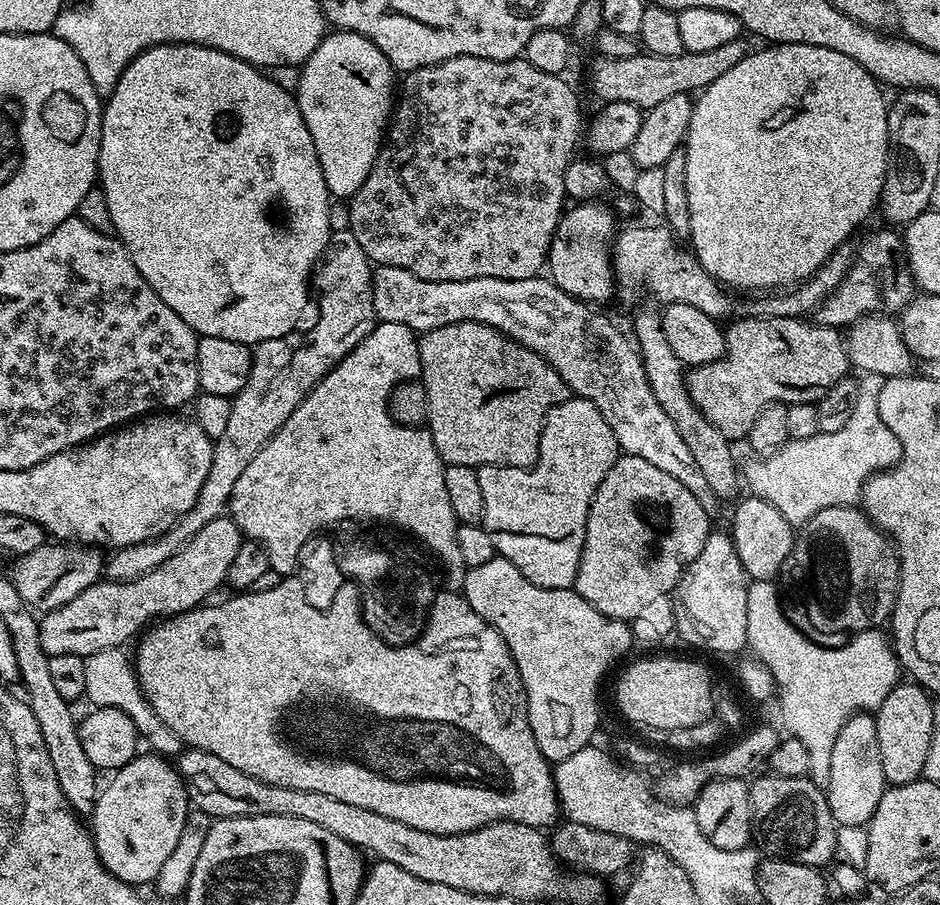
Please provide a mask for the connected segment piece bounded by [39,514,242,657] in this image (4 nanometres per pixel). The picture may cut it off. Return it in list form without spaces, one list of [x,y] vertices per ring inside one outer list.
[[[225,514],[206,522],[206,526],[202,526],[202,530],[198,530],[198,534],[194,534],[194,538],[190,538],[180,552],[152,572],[133,580],[97,580],[82,590],[78,598],[39,617],[42,650],[48,657],[98,654],[98,650],[124,646],[132,635],[135,637],[145,625],[157,618],[177,616],[179,612],[201,607],[211,597],[208,595],[218,591],[220,584],[222,588],[227,581],[230,562],[234,562],[234,554],[238,554],[241,543],[240,527],[231,515]]]

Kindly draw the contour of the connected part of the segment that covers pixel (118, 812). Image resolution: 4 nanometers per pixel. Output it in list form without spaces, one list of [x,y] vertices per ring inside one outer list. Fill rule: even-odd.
[[[137,754],[126,766],[111,773],[109,780],[112,781],[99,789],[96,804],[90,813],[92,841],[96,844],[96,854],[104,863],[104,869],[117,876],[122,883],[133,886],[151,885],[155,881],[156,875],[162,870],[162,862],[166,862],[174,846],[178,846],[178,838],[182,838],[182,826],[186,826],[190,811],[188,792],[173,761],[160,754],[149,755]]]

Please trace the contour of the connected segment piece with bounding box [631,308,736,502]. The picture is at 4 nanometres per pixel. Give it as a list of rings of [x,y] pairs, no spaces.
[[[644,308],[632,320],[632,332],[635,347],[638,349],[641,360],[644,361],[644,373],[650,382],[650,390],[654,398],[658,398],[658,406],[666,410],[666,418],[678,426],[678,434],[682,434],[682,442],[694,454],[696,471],[700,478],[707,479],[707,485],[714,490],[714,494],[721,502],[727,502],[736,492],[736,460],[732,457],[733,445],[698,410],[696,403],[688,393],[685,365],[681,364],[678,354],[670,350],[670,342],[666,342],[666,334],[662,330],[661,313],[652,308]]]

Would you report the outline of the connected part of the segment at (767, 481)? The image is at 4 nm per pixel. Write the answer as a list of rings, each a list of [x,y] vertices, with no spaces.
[[[868,380],[868,384],[859,384],[858,402],[854,402],[854,410],[850,418],[846,418],[846,426],[842,430],[833,432],[818,431],[810,438],[801,440],[789,439],[787,444],[765,455],[756,458],[748,468],[748,484],[751,495],[770,502],[794,526],[805,524],[814,514],[827,508],[847,508],[855,505],[861,499],[864,484],[876,472],[883,472],[886,468],[893,468],[902,454],[900,440],[882,422],[882,414],[878,414],[878,392],[882,390],[885,380]]]

